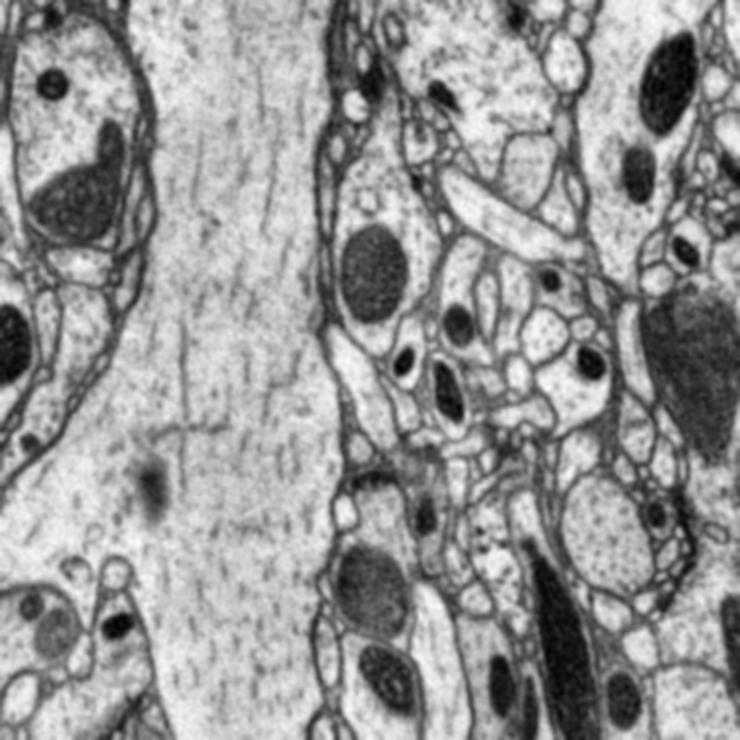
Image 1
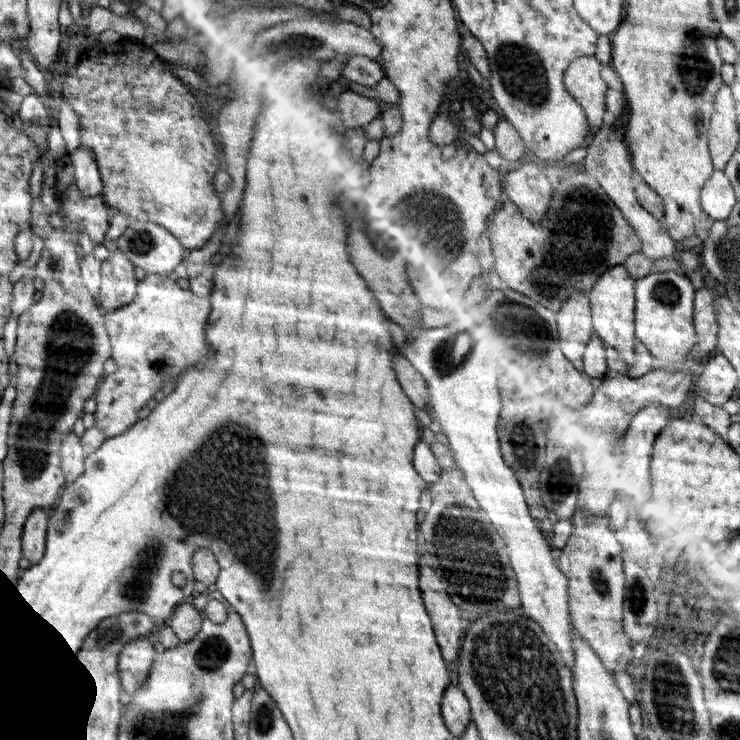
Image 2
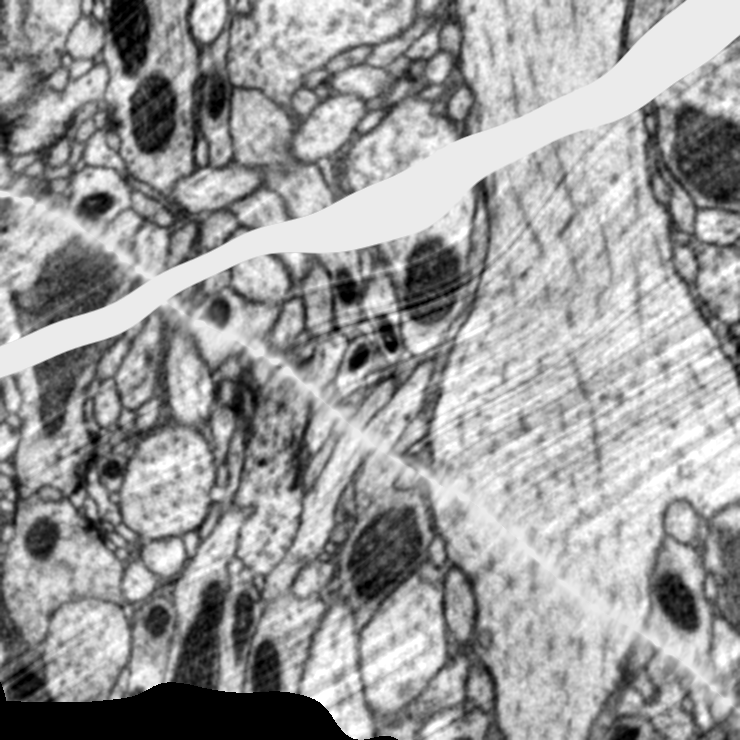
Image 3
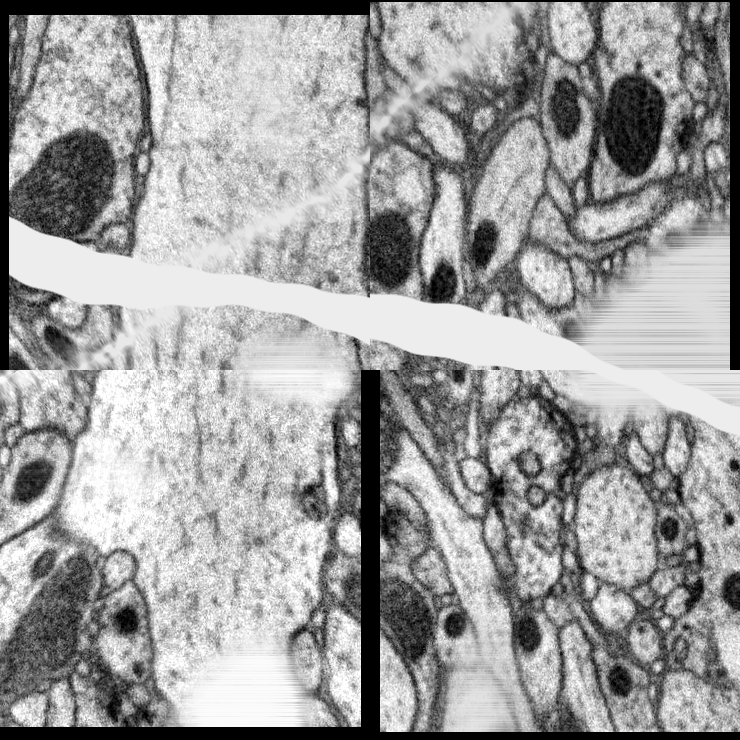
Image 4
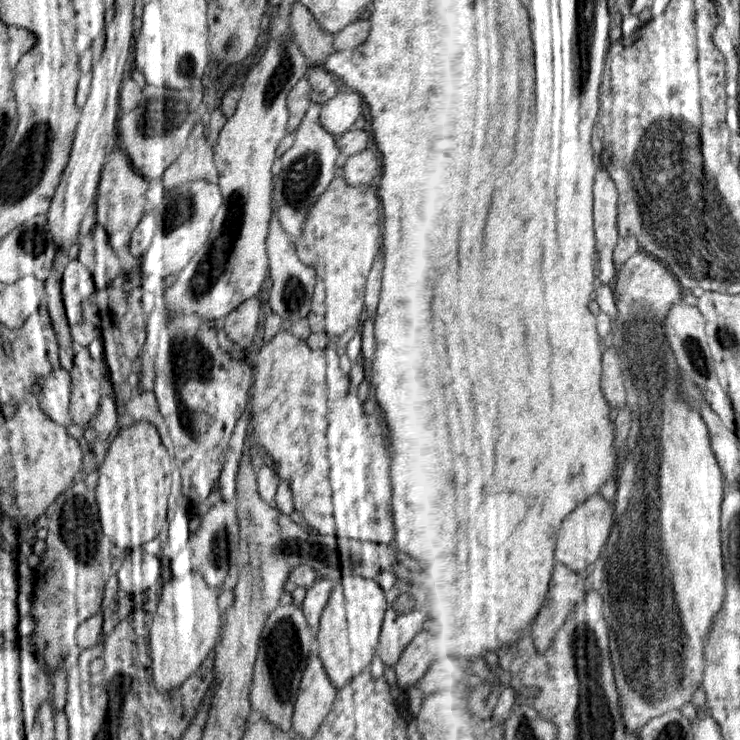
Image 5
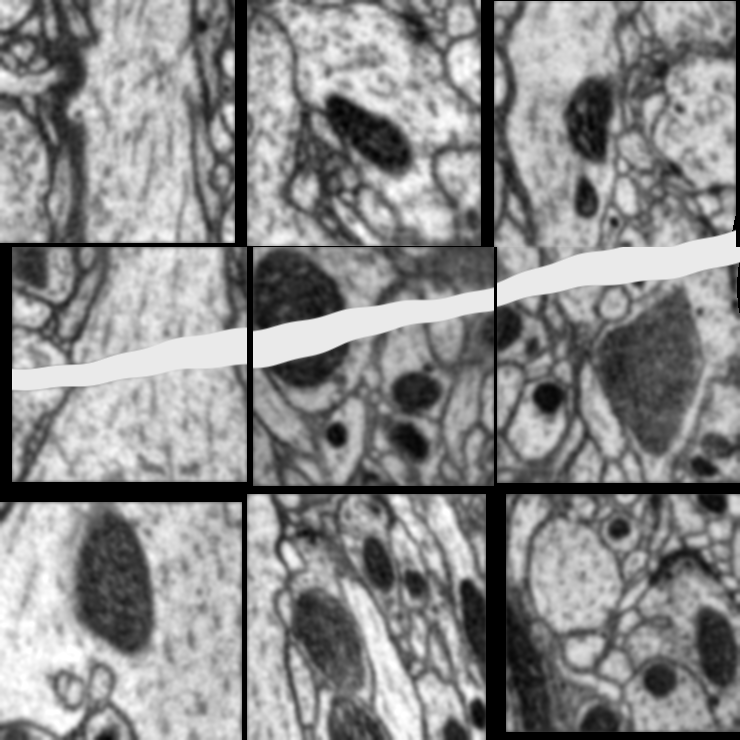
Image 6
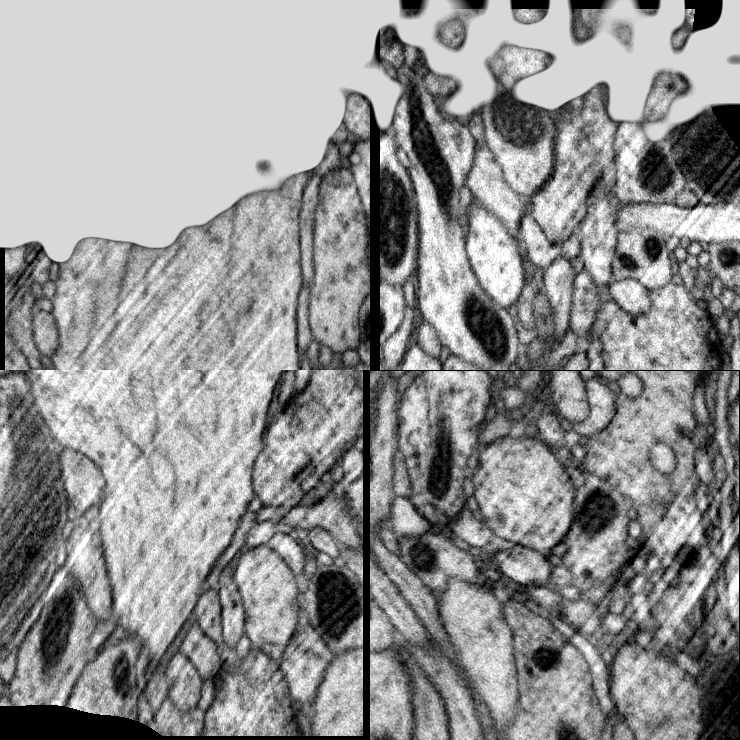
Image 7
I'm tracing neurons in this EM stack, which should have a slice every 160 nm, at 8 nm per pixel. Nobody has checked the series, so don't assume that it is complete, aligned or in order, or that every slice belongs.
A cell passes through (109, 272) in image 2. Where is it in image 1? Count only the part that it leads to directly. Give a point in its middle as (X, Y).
(47, 311)

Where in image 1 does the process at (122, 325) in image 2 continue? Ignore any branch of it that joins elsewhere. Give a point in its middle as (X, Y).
(87, 329)

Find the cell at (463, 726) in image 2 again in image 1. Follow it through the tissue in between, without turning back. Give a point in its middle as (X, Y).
(323, 733)

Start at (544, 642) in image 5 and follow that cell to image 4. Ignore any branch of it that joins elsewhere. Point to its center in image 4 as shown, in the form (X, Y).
(124, 646)

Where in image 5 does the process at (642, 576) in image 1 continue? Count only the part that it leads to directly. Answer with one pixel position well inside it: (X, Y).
(134, 488)

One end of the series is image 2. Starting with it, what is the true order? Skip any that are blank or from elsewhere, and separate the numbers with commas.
2, 6, 1, 3, 4, 7, 5

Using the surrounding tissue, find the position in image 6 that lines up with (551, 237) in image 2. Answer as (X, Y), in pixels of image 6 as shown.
(452, 350)

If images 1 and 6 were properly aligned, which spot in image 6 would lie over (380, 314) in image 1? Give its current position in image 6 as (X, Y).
(314, 377)

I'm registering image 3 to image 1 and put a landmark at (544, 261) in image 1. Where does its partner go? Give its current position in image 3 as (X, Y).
(239, 197)

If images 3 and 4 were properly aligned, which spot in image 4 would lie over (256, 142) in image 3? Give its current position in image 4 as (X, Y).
(529, 168)

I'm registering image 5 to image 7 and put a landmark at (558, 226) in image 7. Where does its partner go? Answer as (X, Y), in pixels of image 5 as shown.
(113, 214)

